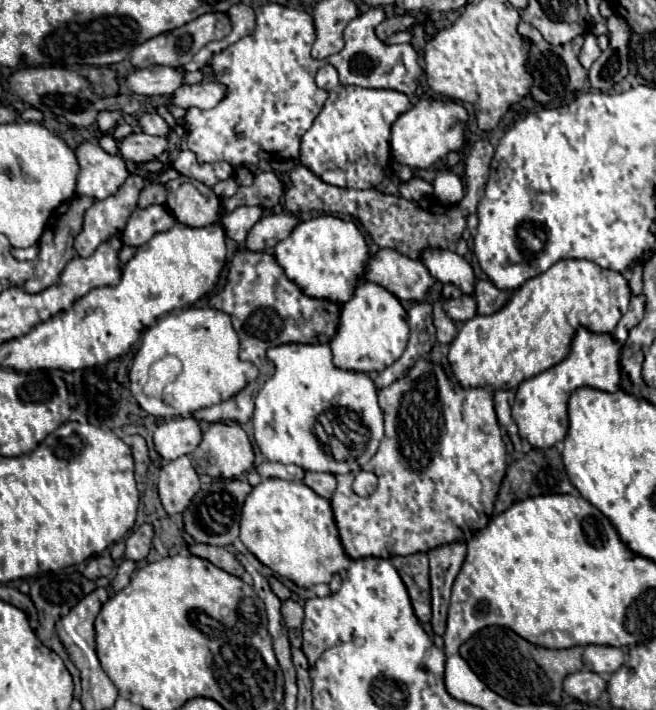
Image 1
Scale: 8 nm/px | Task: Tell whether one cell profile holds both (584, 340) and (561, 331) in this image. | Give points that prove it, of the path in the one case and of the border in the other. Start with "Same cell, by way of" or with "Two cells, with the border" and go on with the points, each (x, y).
Two cells, with the border (548, 369), (562, 362), (569, 355), (573, 338), (575, 338), (575, 334), (577, 334), (577, 330), (580, 327), (587, 328), (593, 334), (612, 334)

